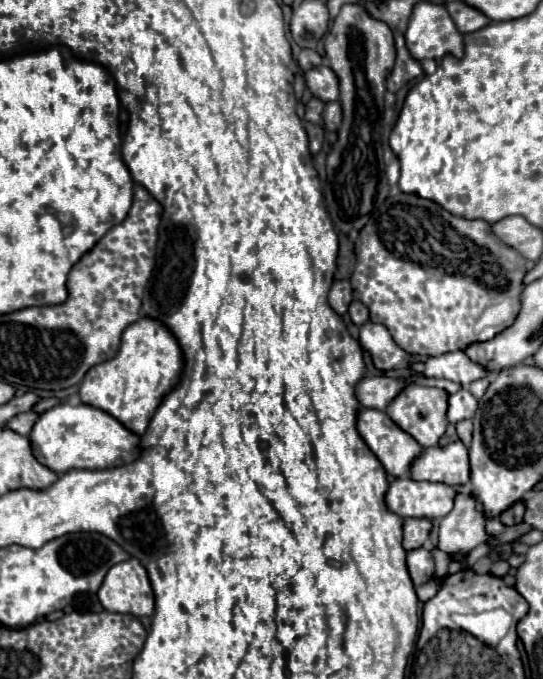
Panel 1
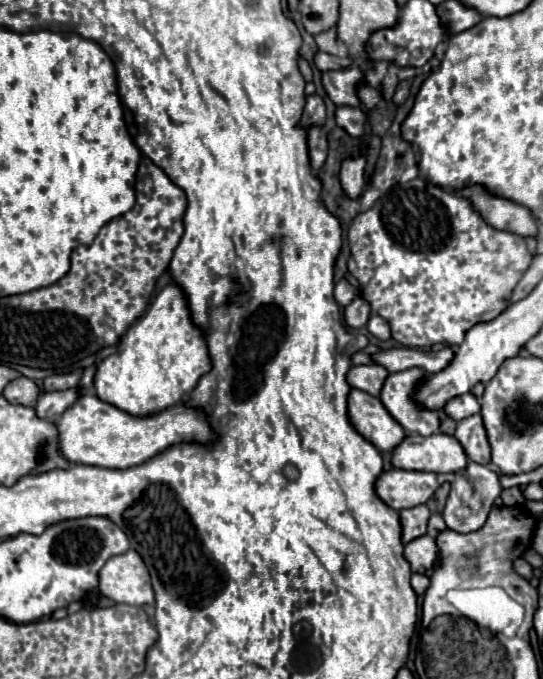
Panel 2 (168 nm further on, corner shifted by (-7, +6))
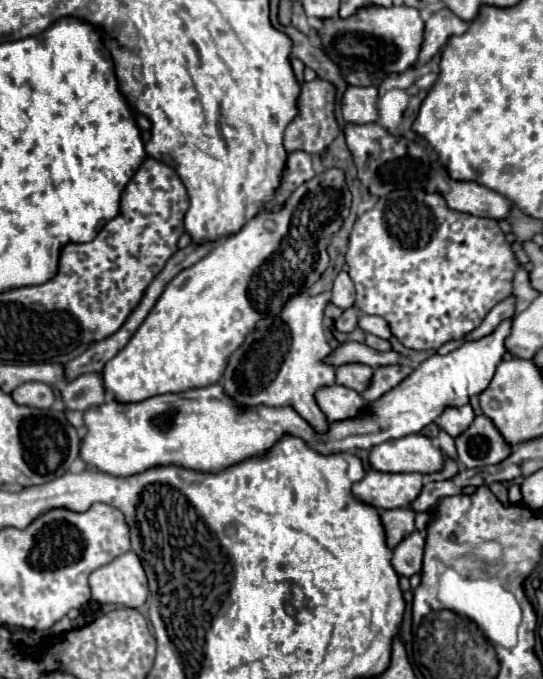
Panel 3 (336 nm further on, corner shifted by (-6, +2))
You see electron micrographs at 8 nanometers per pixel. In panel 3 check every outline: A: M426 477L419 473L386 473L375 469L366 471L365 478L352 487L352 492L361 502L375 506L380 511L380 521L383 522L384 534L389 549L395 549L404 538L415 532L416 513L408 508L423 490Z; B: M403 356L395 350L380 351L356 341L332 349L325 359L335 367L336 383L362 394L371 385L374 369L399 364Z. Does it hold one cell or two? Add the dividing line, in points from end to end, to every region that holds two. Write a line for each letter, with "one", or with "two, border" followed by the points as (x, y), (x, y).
A: two, border (407, 507), (395, 507), (380, 511)
B: two, border (335, 368), (344, 363), (358, 362), (365, 363), (373, 369)

